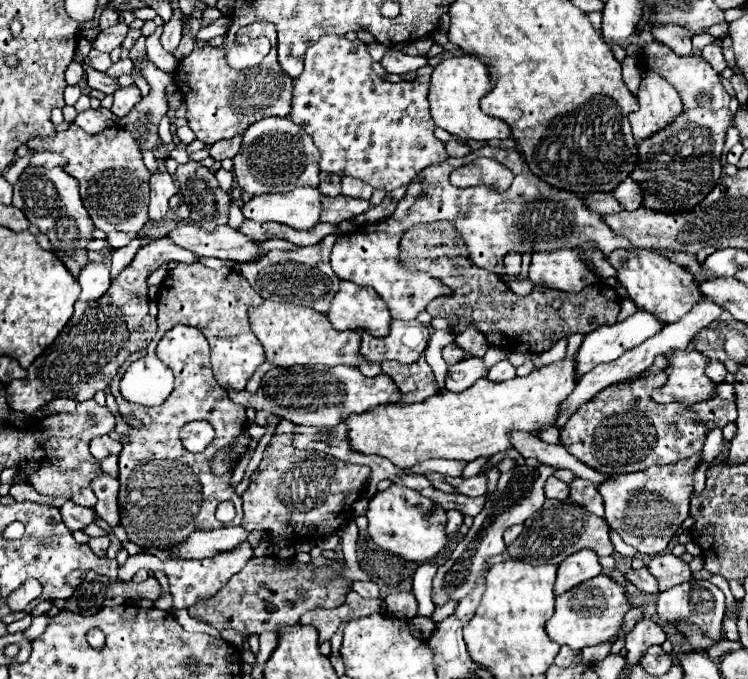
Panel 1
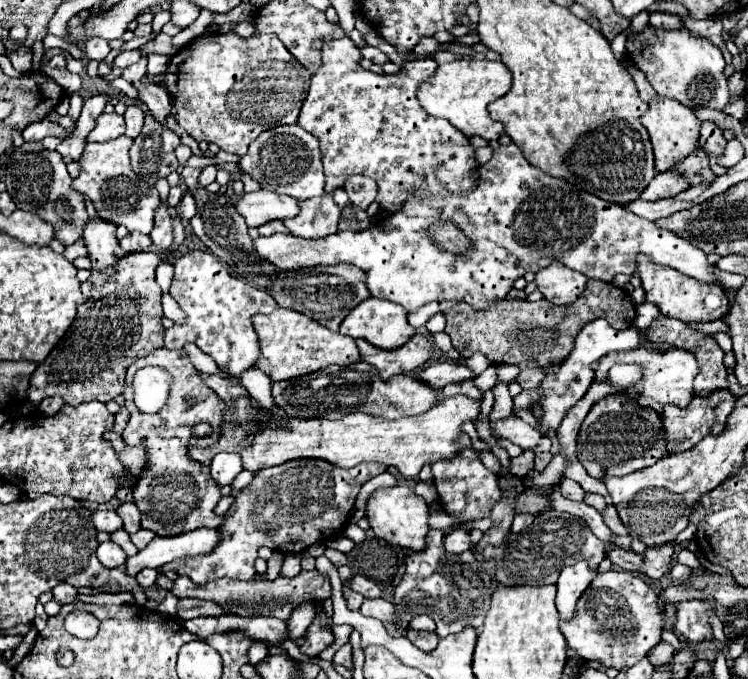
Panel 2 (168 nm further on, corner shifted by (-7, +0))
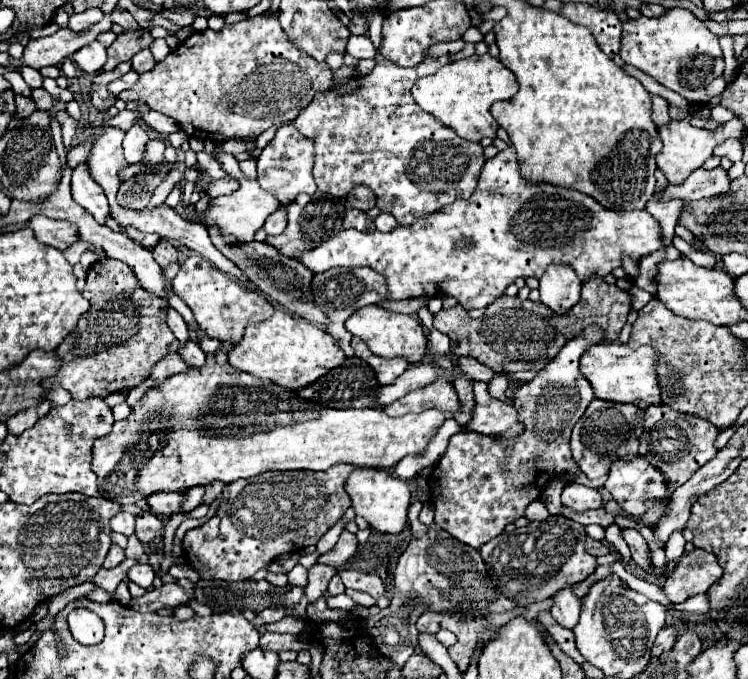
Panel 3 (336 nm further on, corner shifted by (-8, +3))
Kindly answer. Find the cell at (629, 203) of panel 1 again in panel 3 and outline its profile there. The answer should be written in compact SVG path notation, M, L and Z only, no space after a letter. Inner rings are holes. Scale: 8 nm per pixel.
M698 168L682 184L668 184L654 198L658 198L660 202L668 202L676 198L678 200L700 200L708 196L726 194L728 186L730 186L730 178L726 176L724 168L716 168L716 170Z

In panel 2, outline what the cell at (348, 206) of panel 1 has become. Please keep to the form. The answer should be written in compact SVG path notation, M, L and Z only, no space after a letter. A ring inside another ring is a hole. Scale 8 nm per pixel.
M331 195L311 197L299 201L299 215L285 219L285 227L291 235L303 239L321 239L337 231L341 209L335 205Z

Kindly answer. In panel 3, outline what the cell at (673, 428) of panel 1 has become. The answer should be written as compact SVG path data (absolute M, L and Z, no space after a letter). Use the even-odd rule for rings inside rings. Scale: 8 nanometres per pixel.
M594 398L584 416L576 422L572 430L572 456L578 468L588 476L588 478L600 478L610 472L610 466L616 460L630 462L638 458L638 448L640 448L640 436L644 432L644 410L632 404L618 404L618 402L608 402L608 400L598 400Z

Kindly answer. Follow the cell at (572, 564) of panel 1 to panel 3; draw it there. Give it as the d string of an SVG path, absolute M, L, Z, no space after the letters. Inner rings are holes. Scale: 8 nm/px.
M574 584L564 586L560 592L554 594L554 606L552 606L552 616L556 618L558 624L562 624L564 628L574 628L580 616L580 598L574 594L572 590Z

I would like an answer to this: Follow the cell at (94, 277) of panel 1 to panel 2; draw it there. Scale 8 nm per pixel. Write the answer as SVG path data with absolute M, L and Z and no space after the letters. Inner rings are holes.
M89 217L87 227L83 231L83 239L87 243L87 249L93 257L93 267L91 271L105 271L105 273L113 273L113 265L117 261L117 257L113 255L113 251L119 247L119 241L115 237L115 225L111 225L109 221L95 217Z

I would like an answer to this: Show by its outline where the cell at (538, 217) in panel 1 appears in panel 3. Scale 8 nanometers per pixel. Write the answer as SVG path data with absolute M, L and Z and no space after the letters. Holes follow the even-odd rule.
M508 144L506 150L498 152L492 160L486 160L480 182L468 200L456 200L434 214L424 214L410 226L396 226L390 232L360 232L354 228L340 230L320 246L304 250L296 256L312 272L326 272L336 266L356 268L368 266L382 274L388 284L386 300L406 300L414 296L454 296L466 310L488 308L496 298L500 298L518 276L540 278L550 264L568 264L582 278L592 274L606 276L618 266L622 266L624 256L640 262L646 254L656 250L666 250L662 238L660 222L646 210L608 210L598 204L592 196L582 194L572 188L554 186L548 182L528 182L520 174L520 164L516 150Z

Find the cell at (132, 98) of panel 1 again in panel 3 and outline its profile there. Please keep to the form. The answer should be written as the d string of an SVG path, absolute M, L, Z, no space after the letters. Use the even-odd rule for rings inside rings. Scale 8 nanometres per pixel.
M140 120L132 126L132 130L126 132L124 138L124 158L128 164L136 164L142 158L144 146L148 142L148 132L146 132L146 124Z

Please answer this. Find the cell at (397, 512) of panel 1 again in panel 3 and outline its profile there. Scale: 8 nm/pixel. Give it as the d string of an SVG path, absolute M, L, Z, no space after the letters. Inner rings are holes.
M358 468L346 480L346 492L352 498L352 508L362 516L374 530L386 534L400 534L408 526L408 508L410 508L410 490L404 480L386 474L386 470Z

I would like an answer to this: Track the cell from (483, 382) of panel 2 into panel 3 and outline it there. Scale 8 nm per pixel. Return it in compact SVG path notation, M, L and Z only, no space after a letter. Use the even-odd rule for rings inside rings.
M474 382L474 398L474 416L466 424L466 430L494 438L516 438L524 432L524 424L518 420L516 408L492 398L486 382Z

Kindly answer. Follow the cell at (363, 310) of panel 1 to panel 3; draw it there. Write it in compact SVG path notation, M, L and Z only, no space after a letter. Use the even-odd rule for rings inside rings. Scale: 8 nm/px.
M370 304L370 306L364 306L360 308L356 314L352 314L348 320L346 320L346 330L352 334L352 336L358 336L362 338L368 348L382 356L382 358L396 358L396 356L404 356L408 358L408 362L416 364L424 358L424 354L428 352L426 348L426 334L420 326L420 322L408 314L398 314L398 312L392 312L392 310L386 310L378 304Z

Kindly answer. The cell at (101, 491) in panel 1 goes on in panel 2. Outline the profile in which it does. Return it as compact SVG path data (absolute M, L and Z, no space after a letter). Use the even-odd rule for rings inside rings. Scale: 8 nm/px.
M123 503L123 505L117 509L117 513L119 513L121 519L123 519L125 531L129 531L129 533L139 531L139 517L141 517L141 513L139 513L139 509L137 509L135 503Z

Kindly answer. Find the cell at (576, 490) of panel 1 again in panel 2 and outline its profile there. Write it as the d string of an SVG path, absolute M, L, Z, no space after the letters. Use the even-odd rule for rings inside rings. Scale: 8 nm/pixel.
M607 505L607 509L603 511L603 521L605 521L605 525L607 525L615 535L629 535L627 529L625 529L625 525L621 523L621 519L619 519L619 515L617 515L617 511L615 511L613 505Z

